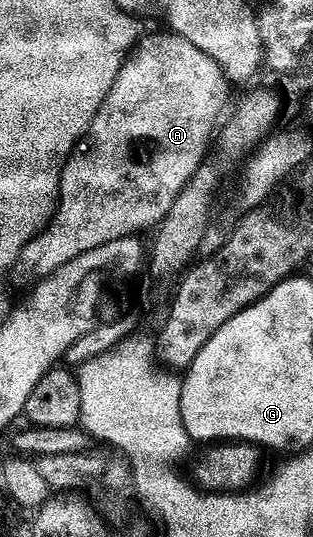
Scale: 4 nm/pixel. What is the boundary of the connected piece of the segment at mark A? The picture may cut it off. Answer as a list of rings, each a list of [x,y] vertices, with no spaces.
[[[170,29],[162,30],[155,31],[152,35],[144,34],[131,48],[127,60],[121,65],[121,69],[117,73],[117,81],[113,81],[113,89],[109,89],[105,101],[101,101],[101,109],[97,109],[97,113],[89,125],[86,135],[80,139],[79,144],[71,151],[71,156],[65,161],[63,171],[59,174],[59,194],[55,205],[55,215],[47,224],[46,230],[40,231],[34,239],[26,243],[19,254],[18,266],[24,267],[29,274],[35,275],[34,277],[53,273],[58,267],[65,265],[65,261],[69,261],[89,249],[97,249],[97,245],[117,241],[126,235],[138,236],[139,231],[145,230],[146,227],[148,229],[154,228],[169,213],[169,205],[173,205],[177,193],[181,193],[181,189],[191,182],[195,176],[195,170],[208,158],[207,146],[210,143],[212,146],[213,143],[213,132],[217,127],[215,118],[219,114],[221,114],[220,116],[224,114],[223,106],[227,103],[229,80],[223,73],[222,65],[213,57],[209,57],[209,53],[205,53],[197,45],[193,45],[185,37],[176,35]]]

